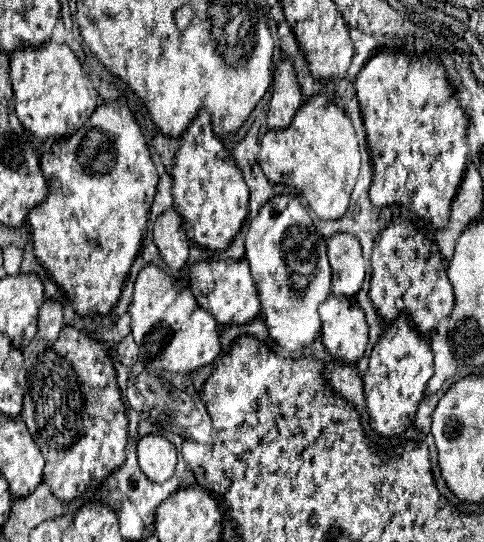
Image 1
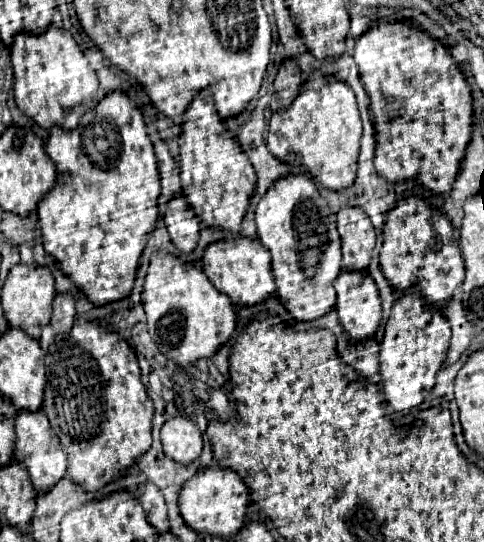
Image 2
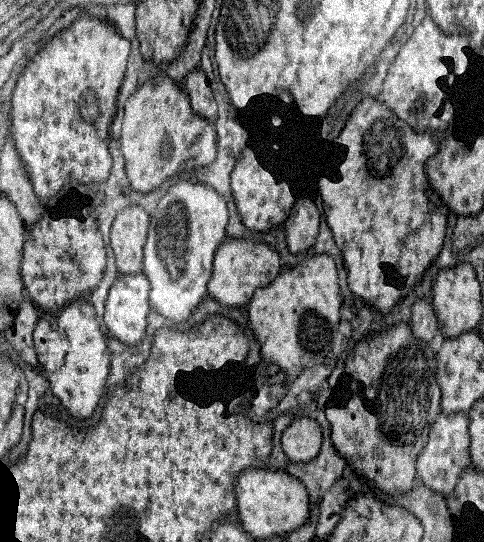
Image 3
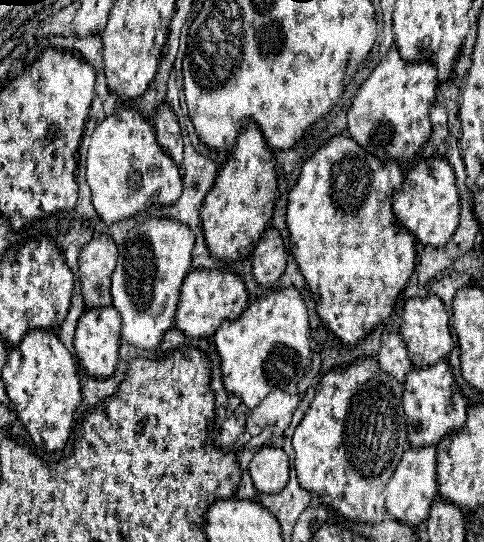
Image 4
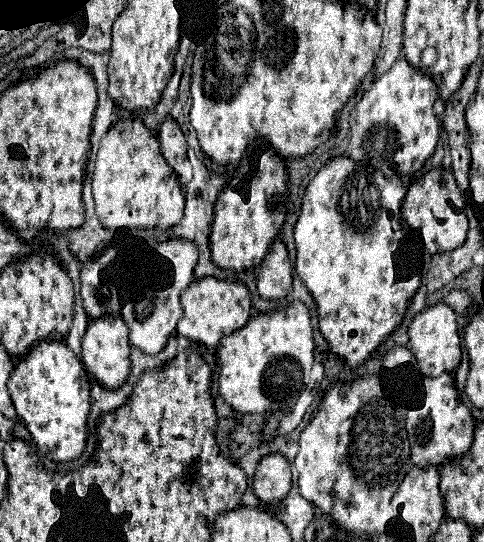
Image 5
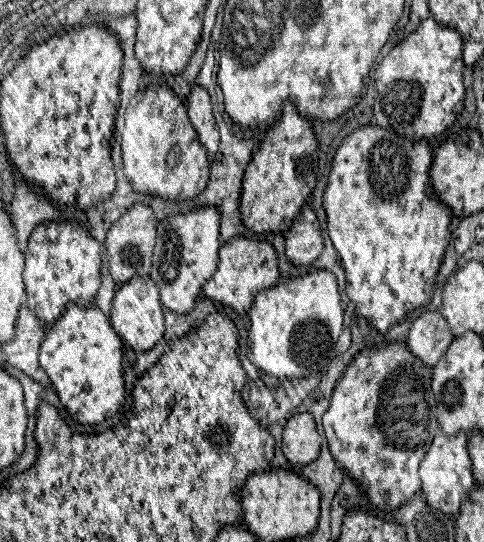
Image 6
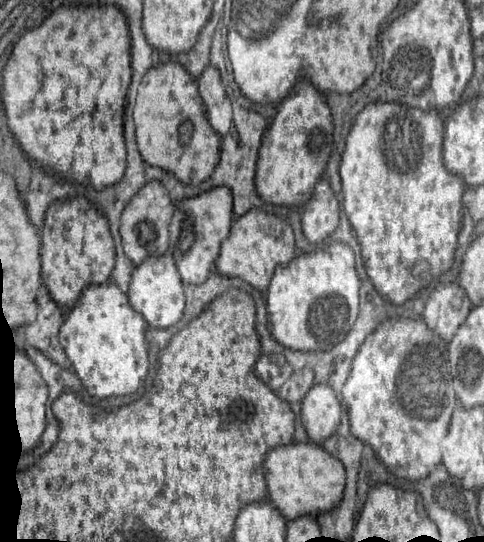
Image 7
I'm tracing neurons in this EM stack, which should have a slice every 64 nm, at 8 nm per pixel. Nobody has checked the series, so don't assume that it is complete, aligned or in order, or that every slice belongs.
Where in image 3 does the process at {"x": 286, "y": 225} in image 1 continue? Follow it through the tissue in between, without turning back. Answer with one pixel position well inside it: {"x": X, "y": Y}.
{"x": 190, "y": 221}

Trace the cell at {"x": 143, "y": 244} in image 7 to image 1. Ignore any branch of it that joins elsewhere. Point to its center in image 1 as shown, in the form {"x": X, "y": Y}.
{"x": 345, "y": 256}

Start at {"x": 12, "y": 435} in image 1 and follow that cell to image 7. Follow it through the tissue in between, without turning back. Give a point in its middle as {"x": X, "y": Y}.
{"x": 469, "y": 457}

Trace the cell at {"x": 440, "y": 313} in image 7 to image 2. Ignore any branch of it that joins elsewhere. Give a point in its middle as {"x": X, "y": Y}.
{"x": 63, "y": 306}

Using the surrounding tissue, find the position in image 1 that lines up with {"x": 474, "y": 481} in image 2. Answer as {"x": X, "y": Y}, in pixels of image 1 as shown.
{"x": 448, "y": 516}

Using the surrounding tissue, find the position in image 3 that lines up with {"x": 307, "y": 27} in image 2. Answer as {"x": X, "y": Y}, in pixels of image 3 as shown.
{"x": 176, "y": 27}

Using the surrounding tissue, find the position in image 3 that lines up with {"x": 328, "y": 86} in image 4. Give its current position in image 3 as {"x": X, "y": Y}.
{"x": 362, "y": 57}

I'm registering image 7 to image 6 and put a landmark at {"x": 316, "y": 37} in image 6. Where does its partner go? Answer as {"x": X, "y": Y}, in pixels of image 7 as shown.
{"x": 325, "y": 9}

